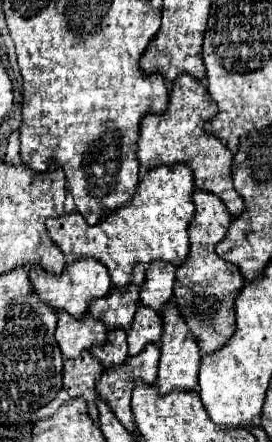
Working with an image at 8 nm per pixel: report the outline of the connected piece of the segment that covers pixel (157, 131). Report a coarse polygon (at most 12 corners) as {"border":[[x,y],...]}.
{"border":[[180,75],[166,113],[146,115],[136,141],[142,171],[178,161],[196,189],[240,217],[232,153],[204,131],[218,107]]}

